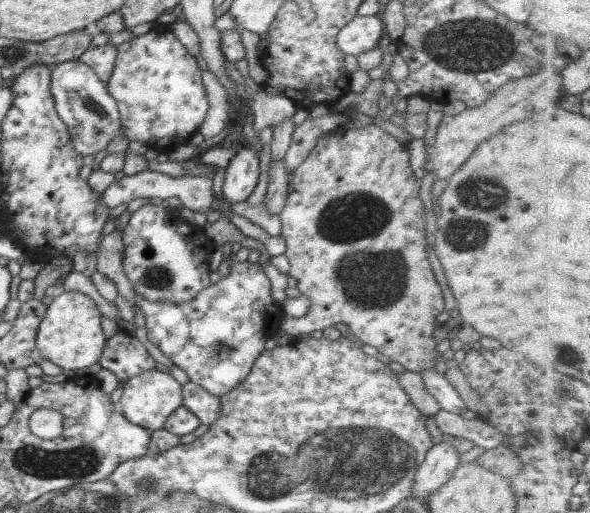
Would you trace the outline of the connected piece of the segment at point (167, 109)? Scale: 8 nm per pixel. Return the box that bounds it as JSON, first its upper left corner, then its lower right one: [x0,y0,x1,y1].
[106,20,209,154]

